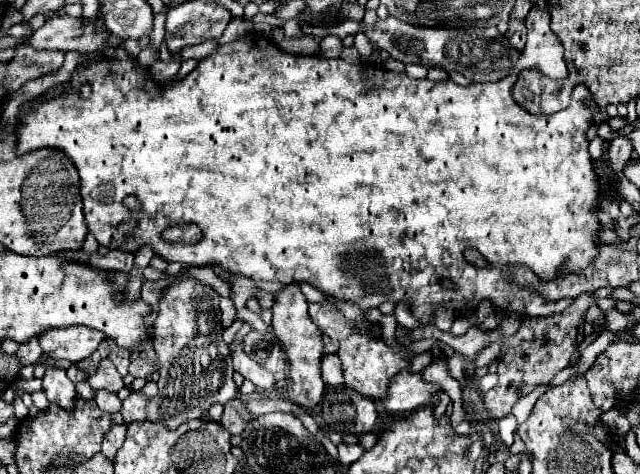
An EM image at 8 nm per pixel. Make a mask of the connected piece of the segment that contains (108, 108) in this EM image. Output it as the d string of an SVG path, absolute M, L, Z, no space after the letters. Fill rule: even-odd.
M246 34L230 44L222 44L216 52L212 52L206 60L202 60L186 78L178 80L178 82L168 82L166 86L158 86L156 82L150 77L149 73L145 71L143 74L136 74L134 68L132 68L132 60L128 58L128 54L124 50L118 50L114 60L110 58L104 58L104 56L90 56L88 58L88 66L84 72L74 72L72 74L72 82L68 86L68 94L66 96L60 96L58 100L48 100L44 104L38 104L32 112L26 112L22 116L22 126L18 128L18 154L26 154L30 150L38 150L38 148L60 148L64 150L70 160L74 162L74 166L78 168L80 172L80 188L82 188L82 200L84 200L84 216L86 216L86 224L88 224L88 230L90 234L94 234L94 238L98 240L98 244L110 248L110 250L126 250L126 252L136 252L140 246L144 244L150 244L154 248L154 252L162 258L166 258L168 262L182 262L186 266L210 266L210 264L220 264L222 268L228 268L232 272L242 272L244 276L250 276L250 278L260 278L260 280L272 280L272 282L280 282L280 284L288 284L288 282L308 282L312 286L316 286L318 290L322 290L324 294L330 294L334 298L340 298L344 302L354 302L356 306L360 306L362 310L368 310L368 308L378 308L382 302L408 302L410 304L410 312L412 316L420 322L420 326L432 326L434 324L434 316L438 310L454 310L454 312L462 312L462 310L474 310L482 300L490 300L494 304L494 310L500 310L500 312L520 312L522 316L552 316L556 312L562 312L566 310L572 300L570 298L564 298L562 302L544 302L540 296L530 296L530 294L522 294L522 288L510 284L508 280L504 280L498 272L486 272L486 268L474 268L474 274L470 270L466 270L470 264L464 260L464 250L466 248L476 248L488 262L492 264L498 264L498 262L526 262L526 266L540 278L540 280L554 280L558 278L560 272L580 272L584 270L596 256L598 256L598 234L600 234L600 228L602 228L602 222L600 222L600 214L602 214L602 208L600 208L600 194L602 194L602 188L600 188L600 182L598 182L598 174L594 170L594 162L590 158L590 152L588 152L588 128L592 126L590 118L594 114L600 112L598 104L590 98L590 90L586 90L586 86L576 86L572 90L572 100L570 100L570 106L560 110L560 112L554 112L554 114L530 114L528 110L524 110L510 94L512 90L513 79L507 79L506 82L490 82L490 84L474 84L474 86L460 86L456 84L452 79L445 81L431 81L427 78L424 79L411 79L405 72L397 73L384 68L378 68L378 66L370 66L368 62L360 62L360 64L348 64L340 58L322 58L322 56L304 56L304 54L292 54L292 52L282 52L278 46L274 46L268 38L264 36L258 36L258 34ZM84 82L90 82L92 84L92 96L88 100L80 100L76 96L78 92L78 86L84 84ZM128 194L134 194L140 198L142 202L142 212L140 214L128 214L128 218L132 220L132 228L130 228L130 234L128 234L128 220L124 220L124 196ZM176 222L186 222L186 224L196 224L200 230L202 230L202 238L196 240L196 242L168 242L162 238L164 230L170 228L172 224ZM444 278L450 278L454 280L456 288L454 290L446 290L440 286L440 282Z

